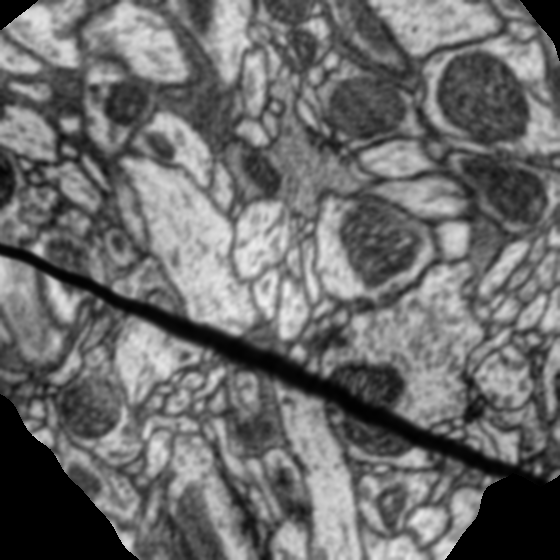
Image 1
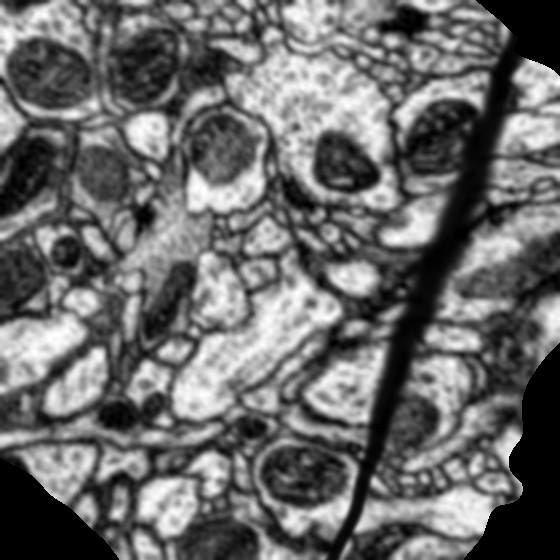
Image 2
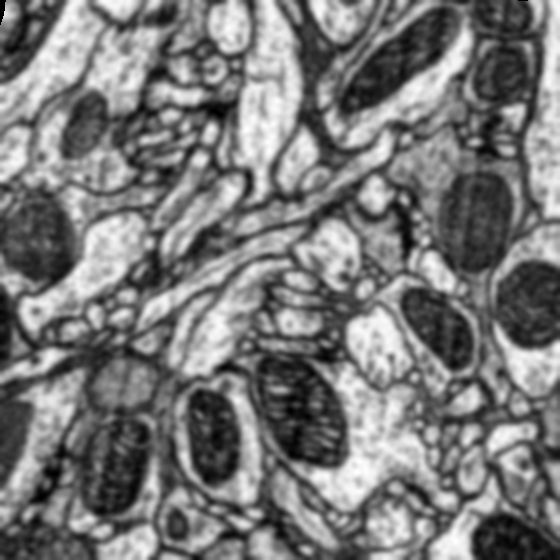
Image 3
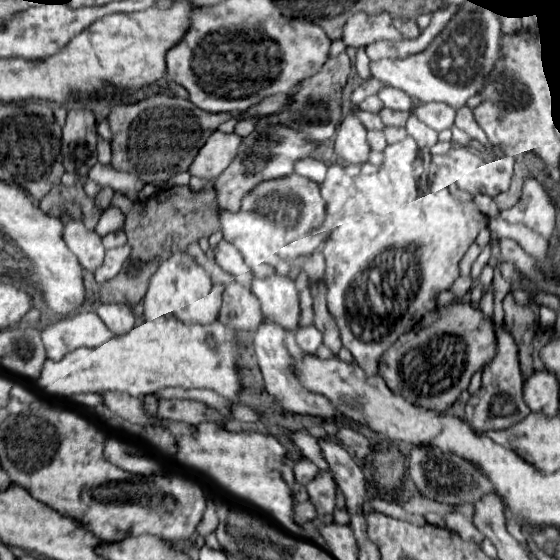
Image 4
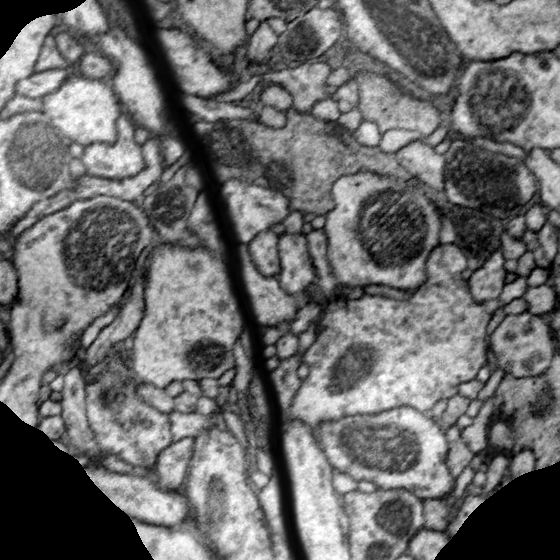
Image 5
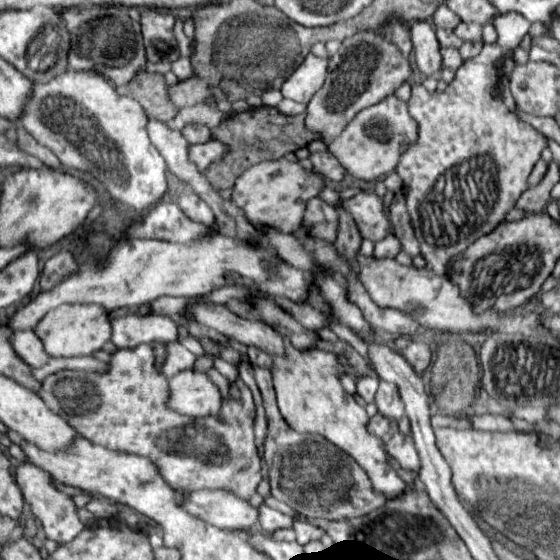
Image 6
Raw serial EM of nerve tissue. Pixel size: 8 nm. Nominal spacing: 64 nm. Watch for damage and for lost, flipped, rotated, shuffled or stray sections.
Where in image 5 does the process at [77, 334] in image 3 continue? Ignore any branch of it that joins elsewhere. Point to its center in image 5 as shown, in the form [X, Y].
[172, 463]

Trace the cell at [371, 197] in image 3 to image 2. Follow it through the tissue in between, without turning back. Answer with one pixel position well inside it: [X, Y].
[129, 319]

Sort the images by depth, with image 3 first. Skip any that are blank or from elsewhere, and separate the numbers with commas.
3, 6, 4, 1, 2, 5

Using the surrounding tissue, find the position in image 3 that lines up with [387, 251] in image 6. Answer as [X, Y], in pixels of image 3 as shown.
[258, 322]

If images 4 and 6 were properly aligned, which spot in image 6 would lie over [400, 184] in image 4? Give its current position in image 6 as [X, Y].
[480, 96]

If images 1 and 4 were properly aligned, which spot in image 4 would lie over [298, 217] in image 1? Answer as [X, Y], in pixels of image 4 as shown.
[196, 251]

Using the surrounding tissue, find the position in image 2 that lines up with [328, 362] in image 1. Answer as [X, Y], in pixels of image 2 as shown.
[309, 190]

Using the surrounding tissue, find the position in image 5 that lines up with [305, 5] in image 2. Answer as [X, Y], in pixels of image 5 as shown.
[533, 343]

